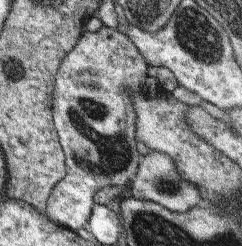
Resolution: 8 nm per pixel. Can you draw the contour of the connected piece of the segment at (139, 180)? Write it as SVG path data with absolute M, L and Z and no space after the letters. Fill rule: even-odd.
M147 150L143 156L139 156L136 173L130 178L130 196L136 200L146 200L164 206L166 210L184 212L194 206L200 200L200 191L196 183L188 182L180 177L174 161L166 154L156 150Z

